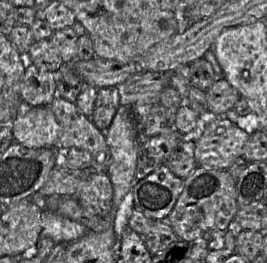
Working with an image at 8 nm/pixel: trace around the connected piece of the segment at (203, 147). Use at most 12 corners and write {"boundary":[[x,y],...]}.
{"boundary":[[211,116],[195,142],[199,167],[228,170],[250,134]]}

